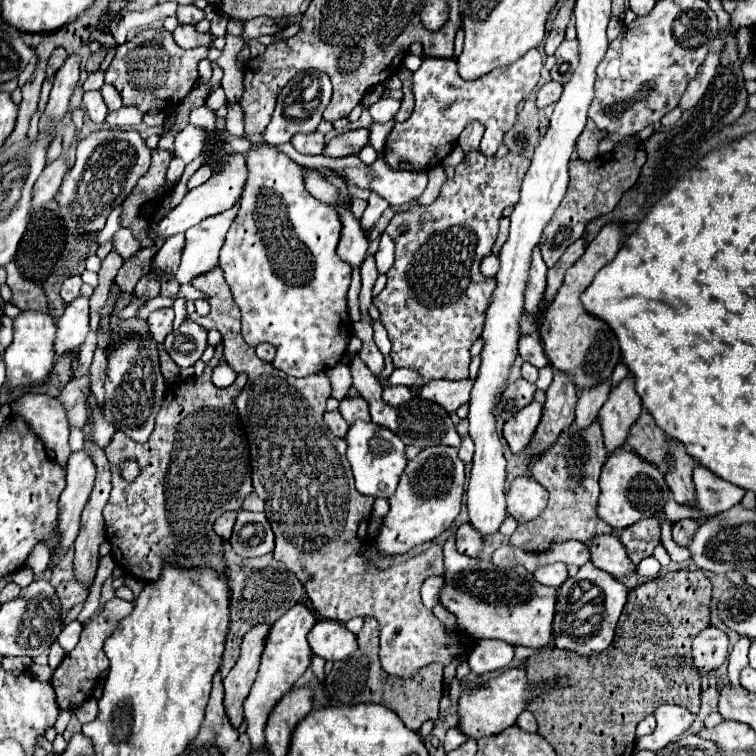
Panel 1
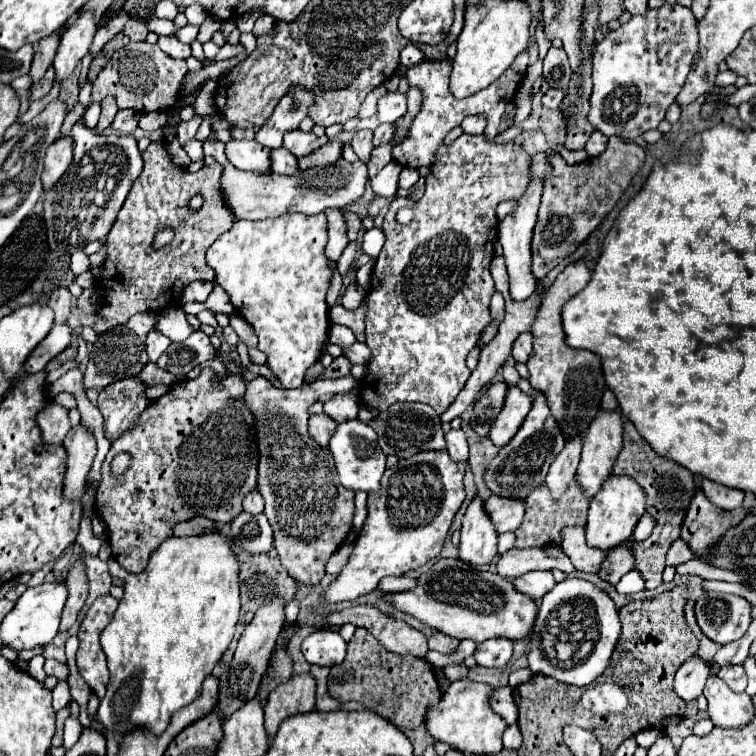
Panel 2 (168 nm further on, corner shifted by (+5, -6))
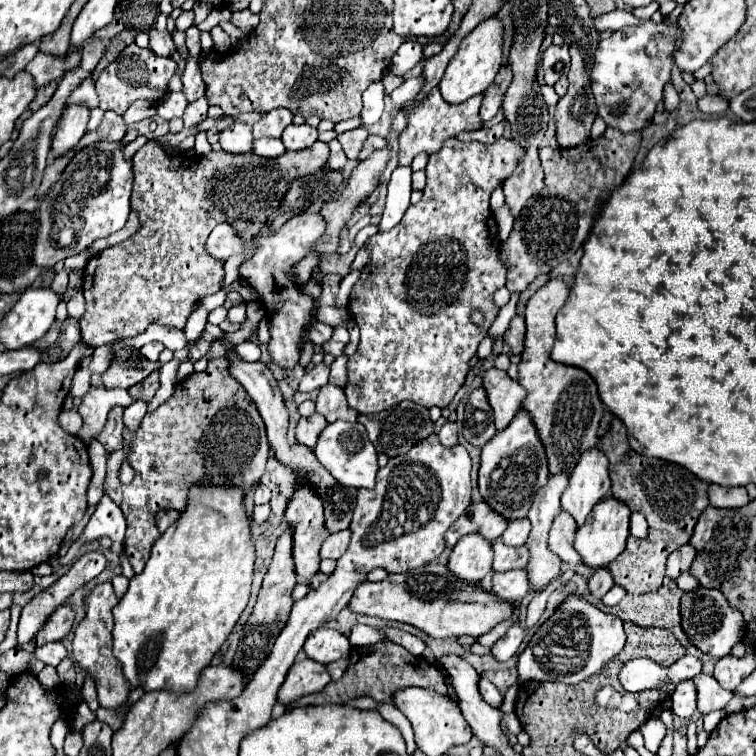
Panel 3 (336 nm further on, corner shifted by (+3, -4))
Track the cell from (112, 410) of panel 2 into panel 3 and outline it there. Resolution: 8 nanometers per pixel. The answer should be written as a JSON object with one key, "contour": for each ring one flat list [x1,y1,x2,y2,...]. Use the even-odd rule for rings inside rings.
{"contour":[[115,406,109,412,107,424,103,428,103,432,99,434,99,442,105,446,107,452,115,452,121,448,121,430,123,430,123,412,125,408]]}

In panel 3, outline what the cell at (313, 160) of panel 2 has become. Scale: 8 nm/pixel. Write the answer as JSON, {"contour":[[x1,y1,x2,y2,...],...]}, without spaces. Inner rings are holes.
{"contour":[[149,140,149,142,147,142,143,148,139,148,137,154,133,156,135,184,133,184,133,194,131,194,131,210,139,216,139,230,137,230,131,238,127,238,127,240,123,240,123,242,119,242,119,244,115,244,115,246,111,246,111,248,107,248,107,250,103,250,101,254,93,256,93,258,89,260,89,264,85,266,85,274,83,274,83,294,85,294,85,300,87,300,87,310,85,310,85,314,83,314,81,322,79,322,79,324,81,324,83,342,87,342,87,344,93,346,93,348,95,348,95,346,103,346,103,344,111,344,111,342,115,342,115,340,119,340,119,338,131,338,131,336,137,336,137,334,145,332,147,326,153,324,153,322,157,322,157,324,167,324,167,326,173,326,173,328,185,328,187,316,197,308,199,300,201,300,203,296,207,296,207,294,215,294,215,292,221,288,223,264,217,262,217,260,213,260,213,258,205,252,205,240,207,240,207,236,211,234,211,230,213,230,217,224,221,224,221,222,229,222,229,224,237,226,237,230,239,230,245,238,255,236,267,220,273,220,273,218,275,218,275,210,277,210,277,206,279,206,281,196,287,192,289,182,291,182,293,178,297,178,297,176,313,174,313,172,321,170,321,166,327,164,327,158,329,158,329,146,327,146,325,142,321,142,321,140,317,140,313,146,309,146,309,148,305,148,305,150,299,150,299,152,285,152,285,154,279,156,279,158,261,158,261,156,257,156,257,154,253,154,253,152,251,152,251,154,209,152,209,154,203,156,203,158,201,158,201,156,195,156,195,158,193,158,193,156,169,154,169,152,165,152,155,140]]}

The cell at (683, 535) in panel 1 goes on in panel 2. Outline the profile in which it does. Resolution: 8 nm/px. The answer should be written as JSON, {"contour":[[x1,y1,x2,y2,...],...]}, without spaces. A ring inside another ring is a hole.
{"contour":[[675,540,675,544,671,544,671,548,667,552,667,566,679,566,691,558,693,558,693,554,687,548,687,544,683,540]]}

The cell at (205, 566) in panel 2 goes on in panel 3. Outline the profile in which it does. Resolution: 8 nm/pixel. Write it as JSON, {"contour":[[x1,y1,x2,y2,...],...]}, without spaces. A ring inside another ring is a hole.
{"contour":[[193,486,193,490,189,490,189,504,185,512,153,544,145,570,129,580,127,594,113,608,113,656,121,662,123,676,131,690,169,690,173,694,193,692,199,682,199,674,205,666,209,666,211,658,229,638,247,606,253,560,255,546,249,536,249,516,245,514,241,490]]}

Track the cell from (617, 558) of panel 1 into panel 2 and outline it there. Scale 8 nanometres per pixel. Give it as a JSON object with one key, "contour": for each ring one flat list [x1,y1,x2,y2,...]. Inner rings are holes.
{"contour":[[567,526,561,530,559,550,567,554,575,570,581,570,581,572,599,572,599,564,603,562,603,556,605,556,605,552,599,552,597,548,587,546,585,530,579,526]]}

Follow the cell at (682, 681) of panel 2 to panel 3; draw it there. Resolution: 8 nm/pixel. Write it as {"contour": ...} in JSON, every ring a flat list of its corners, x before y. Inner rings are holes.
{"contour":[[681,680,673,692,671,698,671,710,677,716,691,718,697,710,697,686,693,686,693,680]]}

